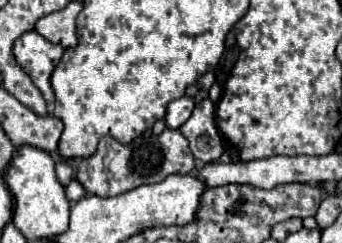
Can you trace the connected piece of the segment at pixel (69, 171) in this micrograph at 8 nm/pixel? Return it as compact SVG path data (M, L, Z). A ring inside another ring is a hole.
M65 160L57 162L55 168L57 168L57 178L59 178L59 182L61 182L63 186L67 186L67 184L73 180L73 168L71 168Z

